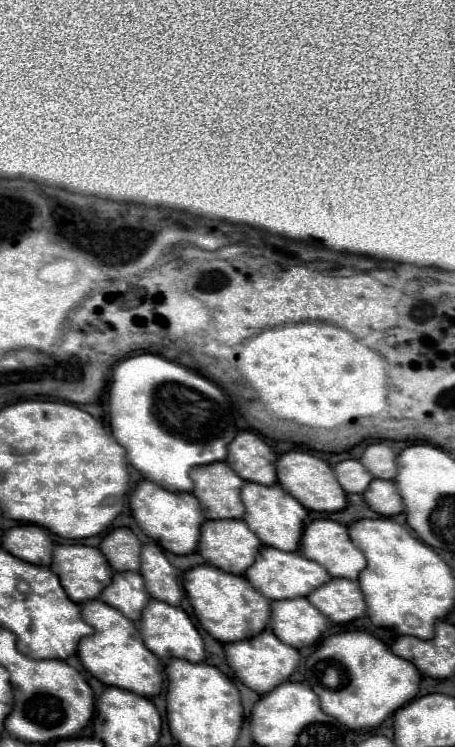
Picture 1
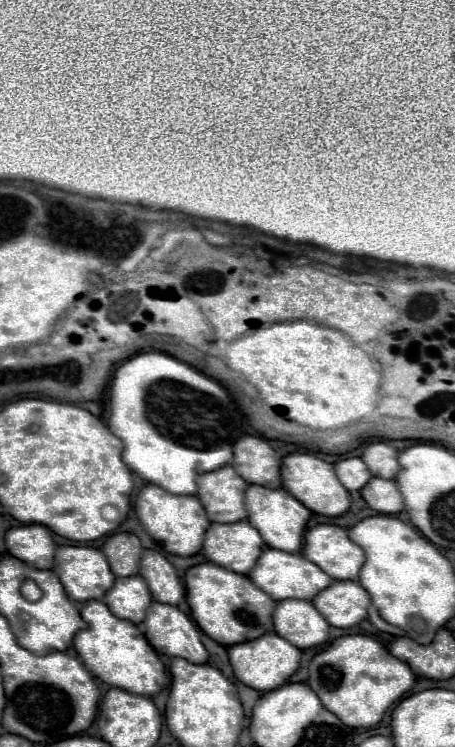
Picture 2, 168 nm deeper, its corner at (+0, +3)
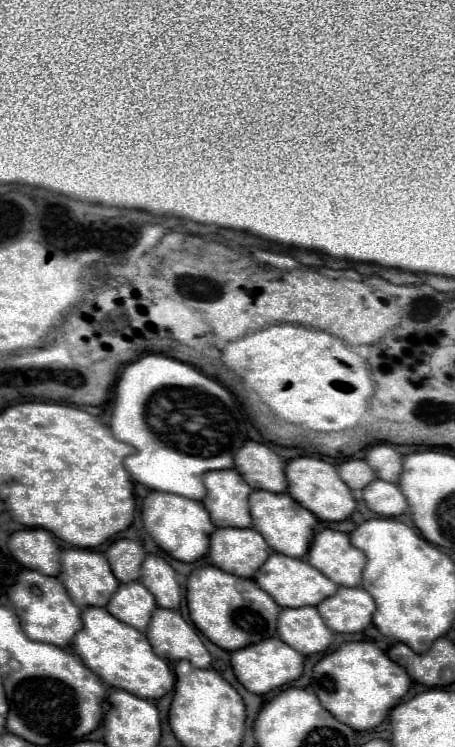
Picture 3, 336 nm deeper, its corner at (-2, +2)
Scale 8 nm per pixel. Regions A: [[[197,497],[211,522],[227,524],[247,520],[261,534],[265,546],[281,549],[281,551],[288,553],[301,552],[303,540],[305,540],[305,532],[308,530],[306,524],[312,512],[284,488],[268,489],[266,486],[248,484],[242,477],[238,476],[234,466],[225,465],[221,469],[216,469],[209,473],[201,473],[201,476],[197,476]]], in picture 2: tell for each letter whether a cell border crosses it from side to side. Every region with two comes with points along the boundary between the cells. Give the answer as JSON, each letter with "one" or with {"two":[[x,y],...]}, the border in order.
{"A":{"two":[[249,484],[245,488],[243,495],[247,519]]}}

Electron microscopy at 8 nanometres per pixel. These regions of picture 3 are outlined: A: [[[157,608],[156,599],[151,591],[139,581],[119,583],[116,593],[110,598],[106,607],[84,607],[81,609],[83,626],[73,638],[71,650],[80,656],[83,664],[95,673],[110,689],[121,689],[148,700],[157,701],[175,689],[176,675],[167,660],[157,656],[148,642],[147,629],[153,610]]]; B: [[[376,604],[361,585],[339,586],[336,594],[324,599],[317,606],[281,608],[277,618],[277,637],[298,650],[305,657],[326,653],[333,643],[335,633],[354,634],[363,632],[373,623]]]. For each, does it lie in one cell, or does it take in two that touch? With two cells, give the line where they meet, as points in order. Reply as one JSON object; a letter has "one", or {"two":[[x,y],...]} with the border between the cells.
{"A":{"two":[[105,609],[117,619],[144,632]]},"B":{"two":[[314,607],[323,620],[334,633]]}}

